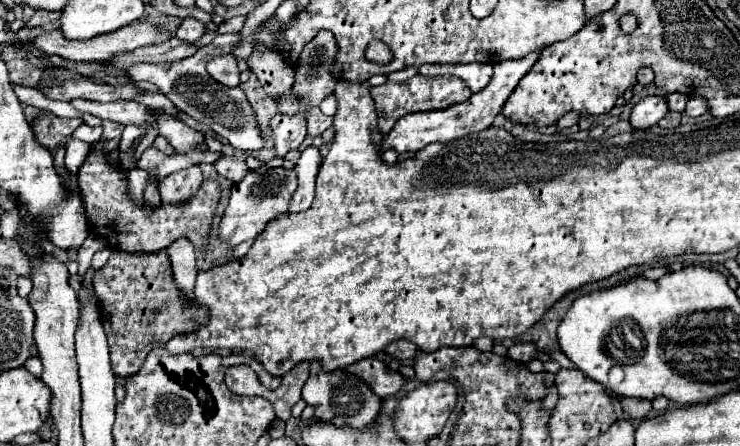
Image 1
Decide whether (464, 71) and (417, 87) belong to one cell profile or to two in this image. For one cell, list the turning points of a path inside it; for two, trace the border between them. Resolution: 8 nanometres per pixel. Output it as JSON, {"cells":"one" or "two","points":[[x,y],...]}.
{"cells":"two","points":[[418,74],[432,78],[447,75],[460,77],[461,79],[463,79],[463,81],[465,81],[467,87],[471,89],[472,94]]}

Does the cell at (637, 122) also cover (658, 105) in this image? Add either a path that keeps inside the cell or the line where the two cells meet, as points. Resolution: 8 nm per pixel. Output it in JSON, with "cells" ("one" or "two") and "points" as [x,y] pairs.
{"cells":"one","points":[[650,119]]}

